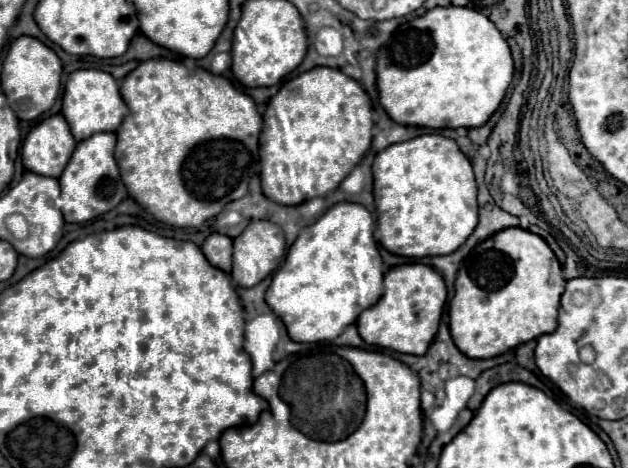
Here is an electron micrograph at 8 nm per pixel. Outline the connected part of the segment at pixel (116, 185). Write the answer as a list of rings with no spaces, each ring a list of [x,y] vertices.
[[[95,133],[89,139],[77,143],[75,153],[71,155],[65,171],[59,177],[61,211],[67,223],[83,223],[97,215],[103,215],[115,209],[127,197],[127,189],[121,181],[119,167],[113,157],[115,143],[117,143],[115,133]]]

